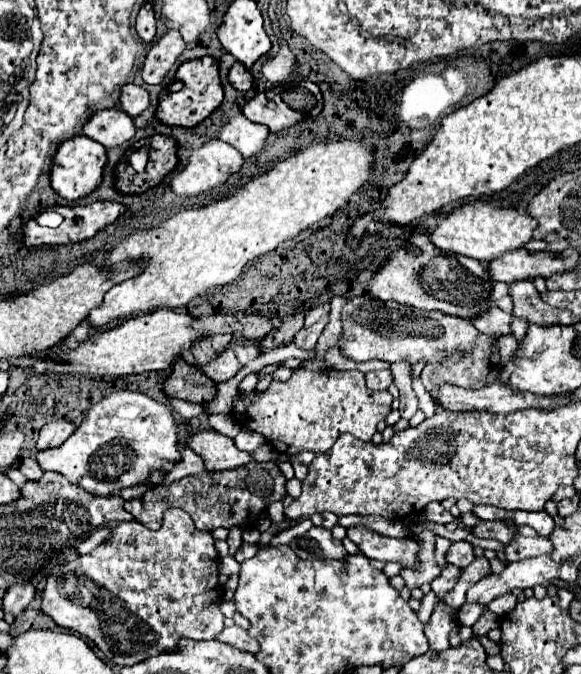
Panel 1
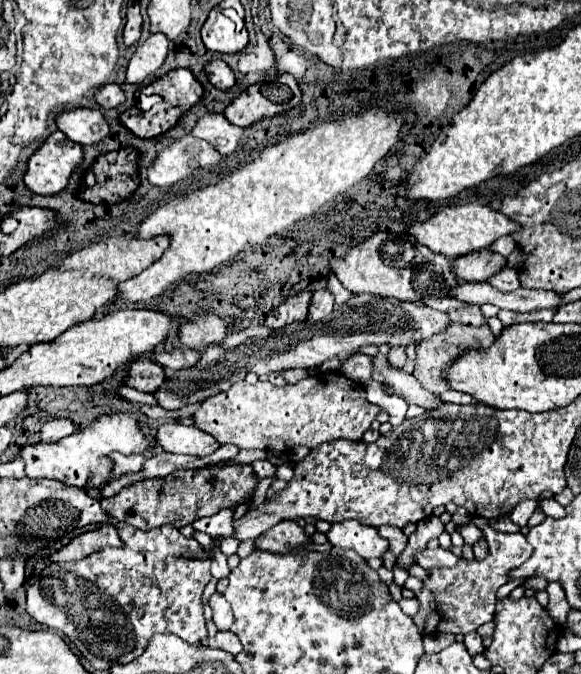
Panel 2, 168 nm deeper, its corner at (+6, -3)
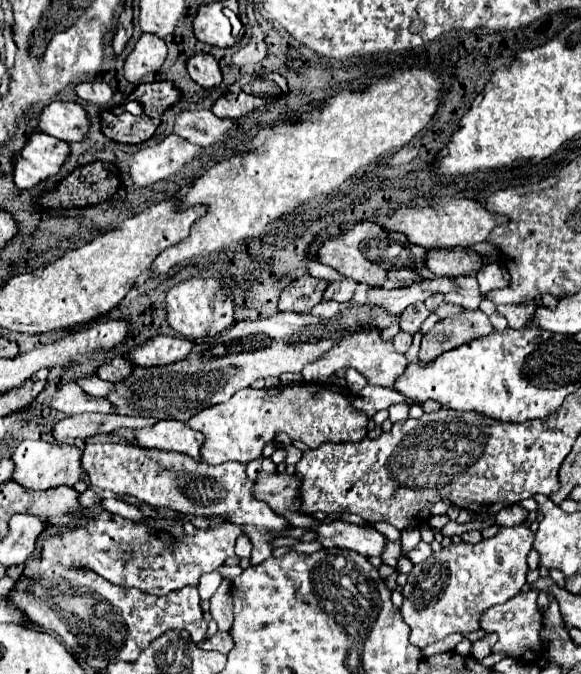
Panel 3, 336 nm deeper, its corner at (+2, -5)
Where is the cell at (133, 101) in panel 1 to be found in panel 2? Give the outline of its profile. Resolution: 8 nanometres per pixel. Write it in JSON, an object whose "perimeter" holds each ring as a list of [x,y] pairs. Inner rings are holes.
{"perimeter":[[[106,84],[96,92],[96,102],[102,108],[118,108],[124,100],[126,100],[126,94],[118,84]]]}

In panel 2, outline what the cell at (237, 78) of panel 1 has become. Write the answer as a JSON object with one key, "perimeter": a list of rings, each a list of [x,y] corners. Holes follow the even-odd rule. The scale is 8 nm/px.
{"perimeter":[[[214,60],[206,66],[206,74],[210,84],[214,84],[218,90],[230,90],[236,84],[236,76],[230,70],[230,66],[222,60]]]}

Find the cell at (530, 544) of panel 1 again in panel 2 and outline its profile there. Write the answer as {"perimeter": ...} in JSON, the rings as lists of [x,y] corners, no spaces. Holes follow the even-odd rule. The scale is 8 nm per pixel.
{"perimeter":[[[474,516],[472,518],[478,528],[484,530],[484,538],[488,542],[488,556],[484,560],[472,560],[466,562],[460,558],[460,562],[454,568],[440,568],[430,570],[430,578],[424,580],[424,590],[416,594],[422,608],[414,616],[416,626],[422,634],[430,632],[430,624],[436,626],[438,632],[452,632],[452,634],[468,634],[478,630],[484,622],[490,622],[494,618],[494,606],[496,606],[496,590],[506,584],[508,570],[518,568],[532,556],[532,546],[526,542],[526,536],[522,532],[518,534],[504,534],[488,526],[486,518]],[[430,580],[434,580],[430,584]],[[430,590],[432,590],[432,602],[430,602]]]}

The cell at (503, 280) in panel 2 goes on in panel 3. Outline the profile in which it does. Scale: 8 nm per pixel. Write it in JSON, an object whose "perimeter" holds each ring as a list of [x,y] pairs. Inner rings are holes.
{"perimeter":[[[492,262],[492,264],[484,266],[482,270],[478,270],[476,280],[480,284],[480,292],[482,294],[486,294],[490,290],[496,290],[496,288],[504,288],[510,282],[508,270],[502,264],[498,264],[498,262]]]}

